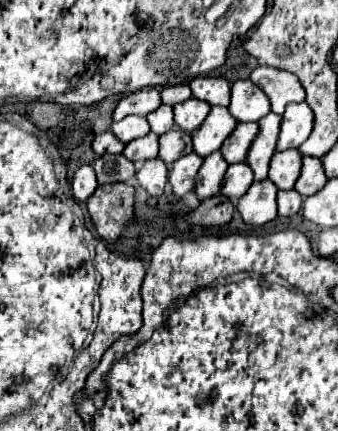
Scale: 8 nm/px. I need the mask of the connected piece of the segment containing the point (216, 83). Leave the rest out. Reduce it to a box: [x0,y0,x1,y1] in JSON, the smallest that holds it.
[189,76,231,106]

